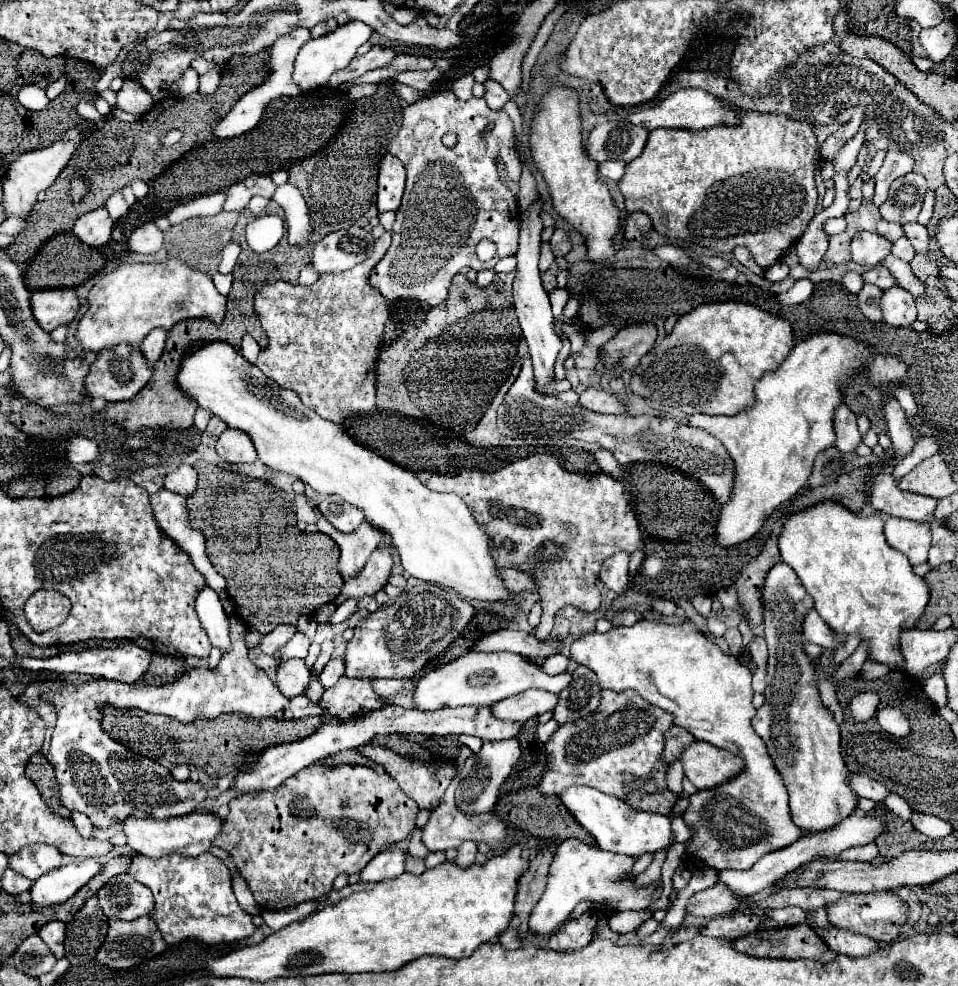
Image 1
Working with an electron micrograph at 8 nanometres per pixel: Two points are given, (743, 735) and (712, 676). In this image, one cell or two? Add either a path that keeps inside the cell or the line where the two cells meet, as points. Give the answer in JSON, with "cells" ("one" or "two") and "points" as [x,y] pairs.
{"cells":"one","points":[[724,706]]}

